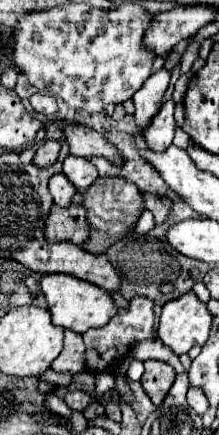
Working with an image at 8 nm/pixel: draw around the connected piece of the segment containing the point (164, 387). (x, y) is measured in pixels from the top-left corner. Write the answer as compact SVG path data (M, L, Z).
M147 360L143 364L145 364L145 372L141 378L141 386L145 388L151 402L159 406L175 380L175 370L169 364L159 360Z

